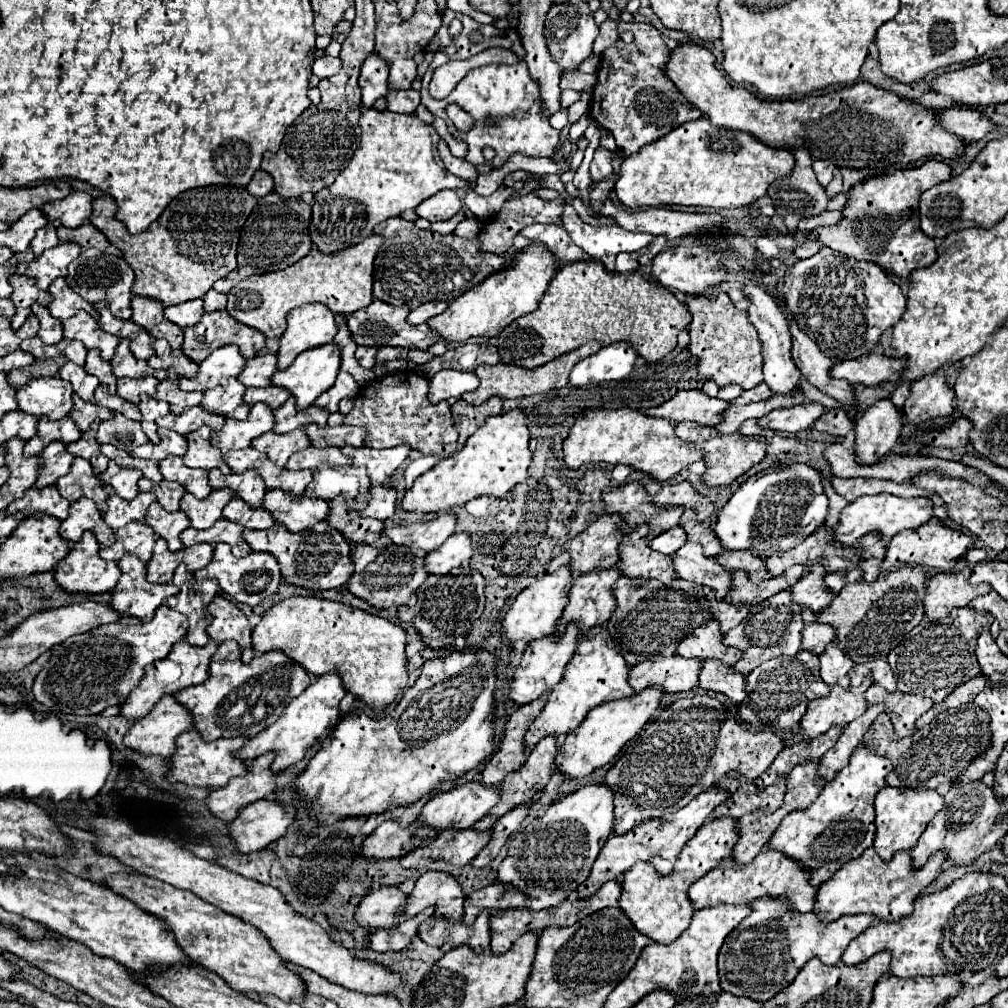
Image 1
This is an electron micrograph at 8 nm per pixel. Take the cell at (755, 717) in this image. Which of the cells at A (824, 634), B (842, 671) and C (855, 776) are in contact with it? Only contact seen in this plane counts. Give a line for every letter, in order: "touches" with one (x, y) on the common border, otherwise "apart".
A: touches (810, 651)
B: touches (820, 673)
C: apart

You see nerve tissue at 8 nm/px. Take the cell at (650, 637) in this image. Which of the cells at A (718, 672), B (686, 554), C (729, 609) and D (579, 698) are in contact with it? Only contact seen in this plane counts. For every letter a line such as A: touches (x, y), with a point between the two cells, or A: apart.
A: apart
B: touches (693, 582)
C: touches (711, 609)
D: touches (615, 646)

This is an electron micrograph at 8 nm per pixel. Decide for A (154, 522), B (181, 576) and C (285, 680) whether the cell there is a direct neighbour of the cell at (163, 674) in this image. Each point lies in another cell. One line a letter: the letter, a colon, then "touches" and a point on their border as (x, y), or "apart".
A: apart
B: touches (195, 644)
C: touches (208, 673)

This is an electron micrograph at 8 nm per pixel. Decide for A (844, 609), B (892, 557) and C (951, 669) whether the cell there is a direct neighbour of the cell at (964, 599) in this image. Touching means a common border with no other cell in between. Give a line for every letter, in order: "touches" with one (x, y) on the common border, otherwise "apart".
A: touches (924, 599)
B: touches (946, 571)
C: touches (946, 615)

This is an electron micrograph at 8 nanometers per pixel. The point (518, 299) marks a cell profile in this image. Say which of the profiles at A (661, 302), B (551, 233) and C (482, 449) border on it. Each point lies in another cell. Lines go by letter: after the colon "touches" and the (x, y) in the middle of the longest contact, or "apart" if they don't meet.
A: touches (535, 308)
B: touches (549, 249)
C: apart

